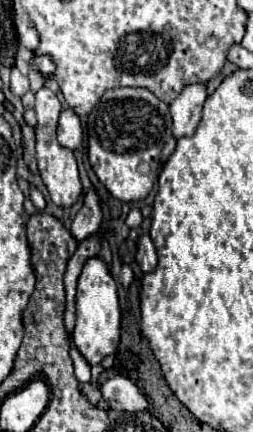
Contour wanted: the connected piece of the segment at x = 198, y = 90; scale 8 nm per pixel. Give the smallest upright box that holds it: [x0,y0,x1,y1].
[170,84,206,138]

